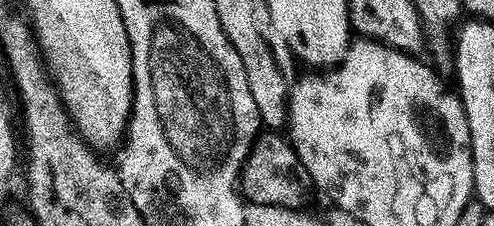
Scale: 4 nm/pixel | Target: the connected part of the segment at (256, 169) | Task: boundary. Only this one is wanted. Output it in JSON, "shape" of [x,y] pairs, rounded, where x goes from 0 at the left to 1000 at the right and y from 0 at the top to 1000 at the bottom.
{"shape":[[[543,580],[518,611],[502,677],[500,721],[488,752],[488,858],[500,894],[526,912],[571,912],[581,925],[609,920],[615,863],[634,841],[628,765],[603,704],[589,628],[569,593]]]}

